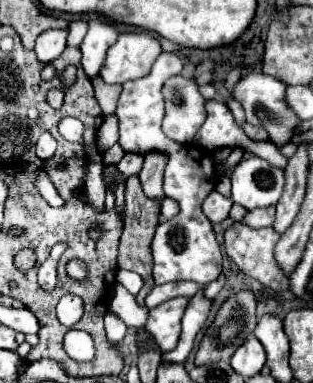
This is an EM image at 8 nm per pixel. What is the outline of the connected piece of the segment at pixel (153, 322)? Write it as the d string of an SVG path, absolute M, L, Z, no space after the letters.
M179 296L155 308L149 308L149 320L145 326L153 334L155 342L159 344L163 352L173 350L177 346L177 340L181 334L181 318L183 318L187 304L189 304L189 298Z

